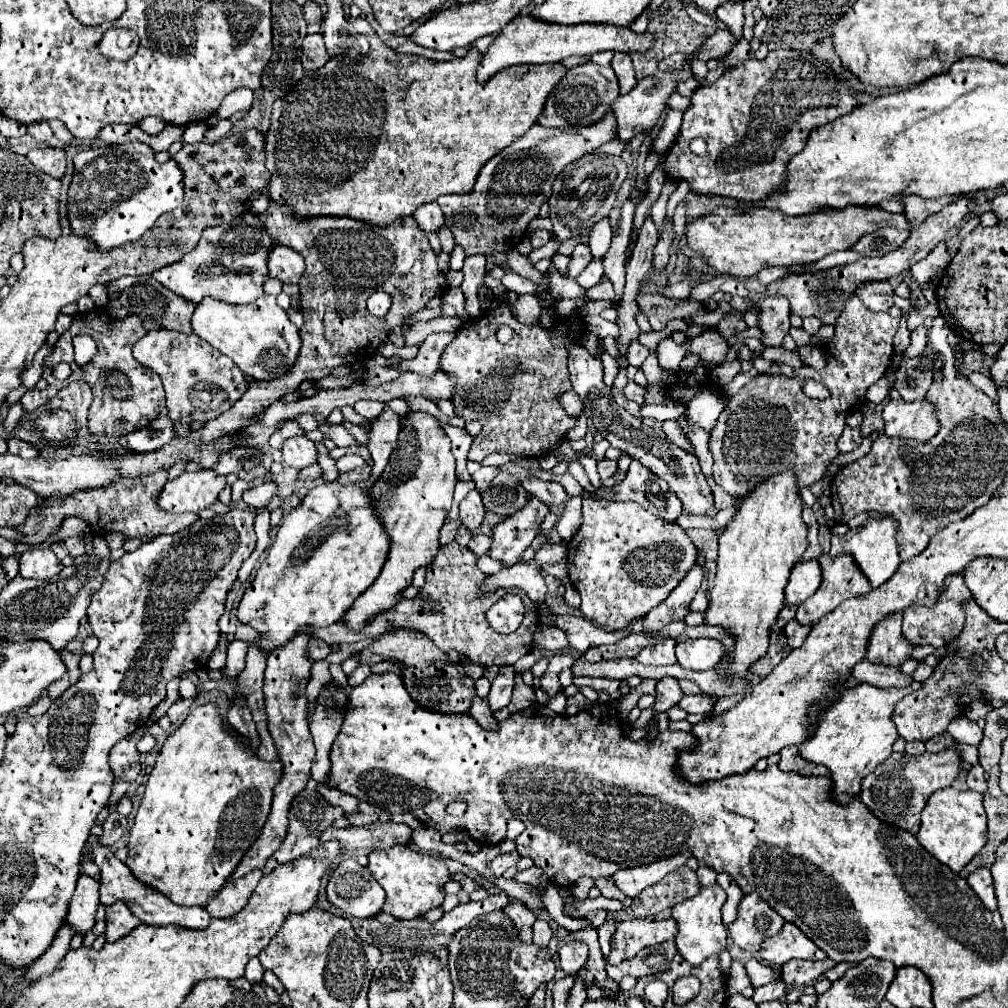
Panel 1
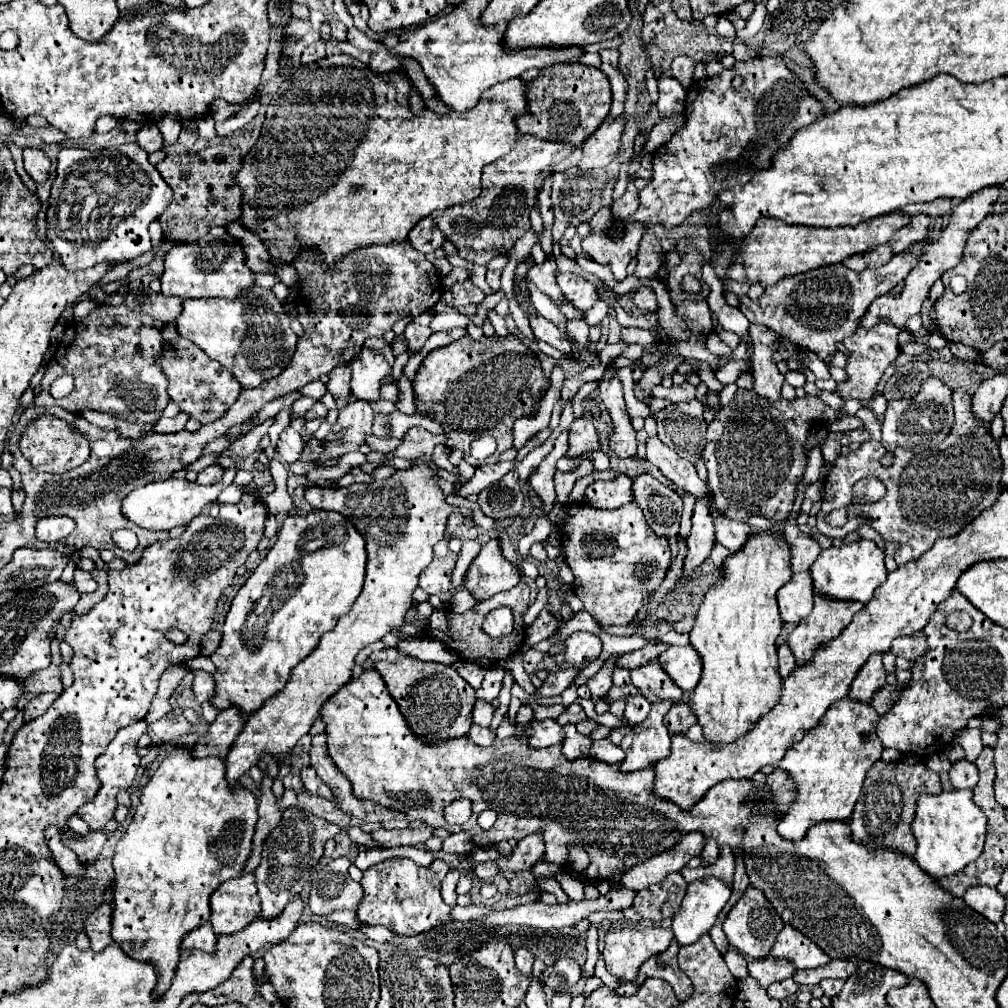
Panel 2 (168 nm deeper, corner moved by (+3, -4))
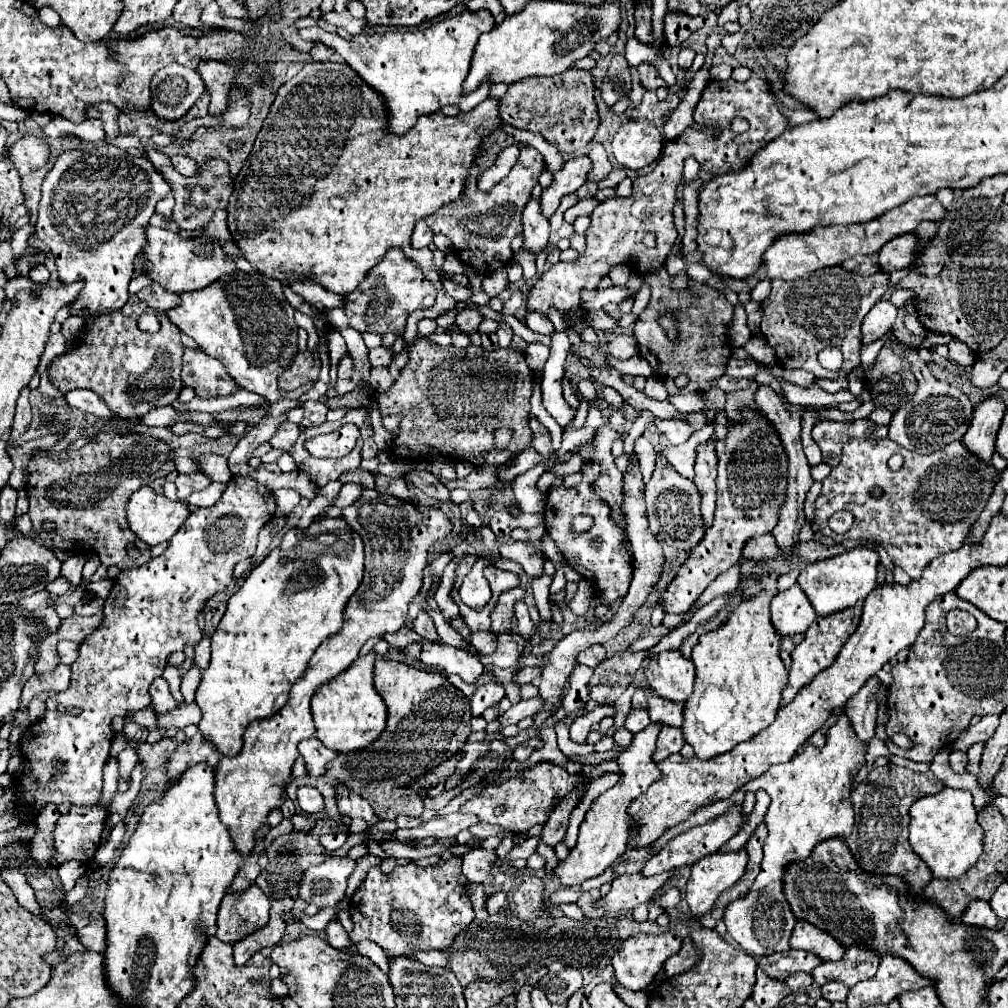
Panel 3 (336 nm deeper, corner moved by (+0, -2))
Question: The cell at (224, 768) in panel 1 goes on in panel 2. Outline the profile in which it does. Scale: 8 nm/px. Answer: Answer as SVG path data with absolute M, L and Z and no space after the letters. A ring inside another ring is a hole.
M174 748L162 760L156 774L144 786L140 806L134 812L132 824L116 844L112 858L114 866L114 896L112 896L112 938L134 960L152 964L158 972L154 998L158 1000L172 982L180 960L182 938L200 928L210 918L210 896L226 880L242 874L252 852L252 836L258 820L256 796L240 786L230 786L224 776L224 760L192 758L190 748Z

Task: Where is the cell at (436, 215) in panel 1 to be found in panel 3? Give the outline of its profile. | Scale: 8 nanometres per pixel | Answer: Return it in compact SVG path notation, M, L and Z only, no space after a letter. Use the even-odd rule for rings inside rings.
M421 220L417 226L415 226L415 232L413 232L413 236L411 236L411 244L413 244L413 248L423 248L423 246L427 246L427 244L431 244L433 242L433 232L429 230L429 226Z

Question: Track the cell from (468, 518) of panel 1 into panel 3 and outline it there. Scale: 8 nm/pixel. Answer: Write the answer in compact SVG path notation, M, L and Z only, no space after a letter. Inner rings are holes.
M537 576L531 582L533 588L533 596L535 596L535 604L539 608L539 614L543 620L551 620L551 610L547 610L547 598L549 598L549 586L551 586L551 576Z

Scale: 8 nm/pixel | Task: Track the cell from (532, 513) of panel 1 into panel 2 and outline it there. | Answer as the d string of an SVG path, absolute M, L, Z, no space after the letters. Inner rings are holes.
M490 540L482 546L480 554L472 560L464 584L466 590L478 600L486 600L496 592L510 590L520 582L520 572L500 552L498 540Z

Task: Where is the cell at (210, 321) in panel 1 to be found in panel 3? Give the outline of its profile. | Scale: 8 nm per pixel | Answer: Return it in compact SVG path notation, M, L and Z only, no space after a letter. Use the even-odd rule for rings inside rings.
M239 272L239 274L233 274L231 278L223 278L223 282L213 282L213 284L207 286L205 290L181 294L181 304L175 306L175 308L171 308L171 310L167 312L167 316L169 316L169 320L171 320L181 332L185 332L187 336L191 336L203 352L207 352L209 356L221 360L221 362L225 364L227 372L231 374L231 378L233 378L241 388L251 390L251 392L257 392L257 394L263 394L269 402L277 402L277 400L279 400L277 378L279 378L279 374L283 374L283 372L287 370L287 366L291 366L291 362L295 360L295 354L297 354L297 324L295 324L295 320L293 320L293 312L295 312L295 310L289 306L289 302L287 302L285 296L283 296L283 284L281 284L279 280L273 280L273 278L267 278L267 276L261 276L261 274L243 274L243 272Z

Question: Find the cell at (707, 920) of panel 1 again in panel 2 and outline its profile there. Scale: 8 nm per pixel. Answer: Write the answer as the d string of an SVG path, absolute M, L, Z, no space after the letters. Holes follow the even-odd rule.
M706 876L694 880L686 890L680 910L672 918L672 932L678 944L692 944L702 934L710 932L730 894L732 888L720 878Z

